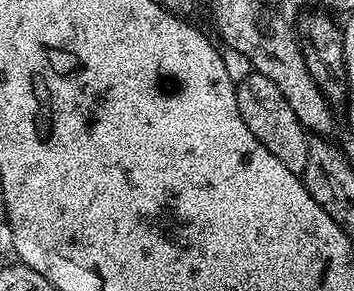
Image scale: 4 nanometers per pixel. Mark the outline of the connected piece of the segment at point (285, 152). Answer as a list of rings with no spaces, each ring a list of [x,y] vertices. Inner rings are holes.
[[[253,73],[246,77],[241,83],[236,84],[236,96],[238,97],[238,113],[242,113],[242,121],[246,121],[246,129],[290,169],[290,173],[303,176],[306,169],[306,153],[308,152],[309,132],[294,117],[294,109],[290,109],[290,104],[286,102],[286,97],[274,85],[274,81],[269,81],[267,77]]]

